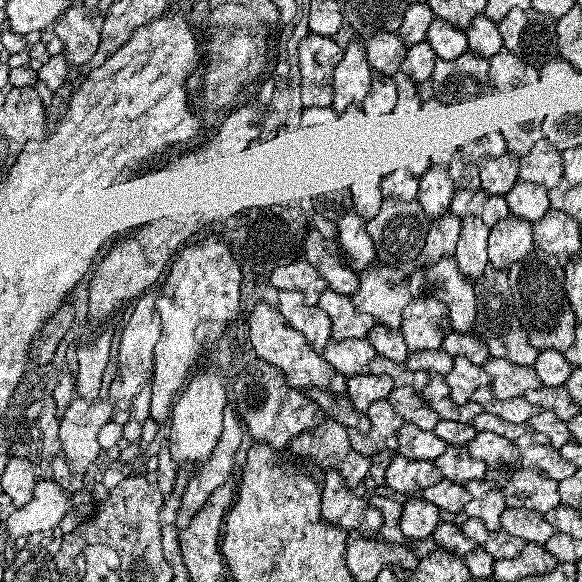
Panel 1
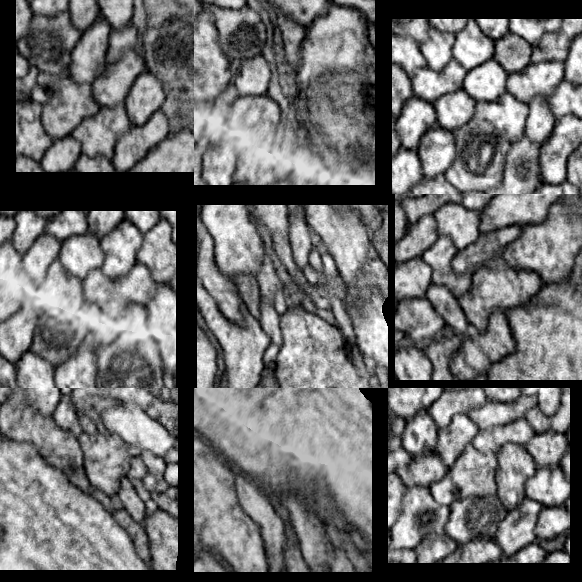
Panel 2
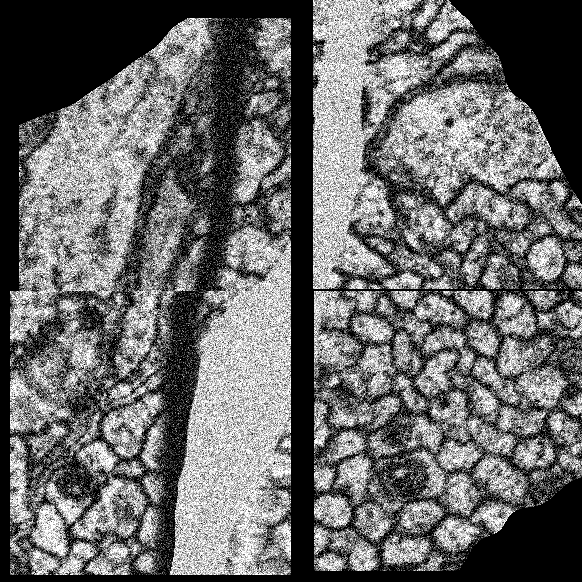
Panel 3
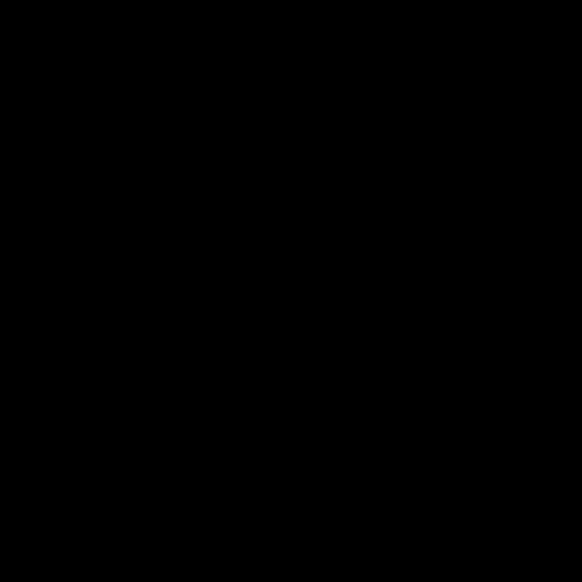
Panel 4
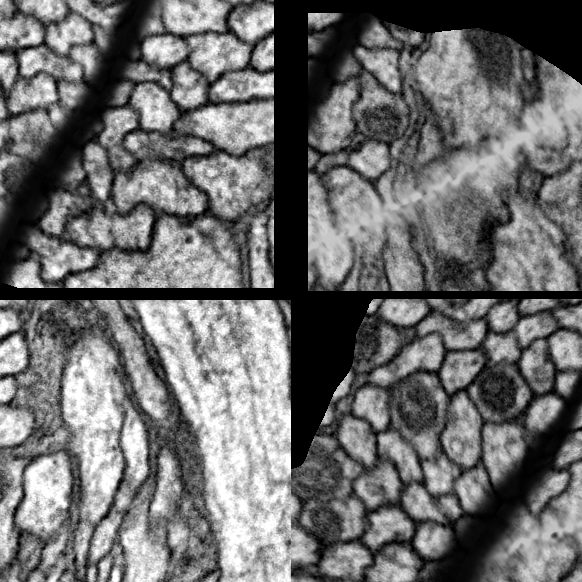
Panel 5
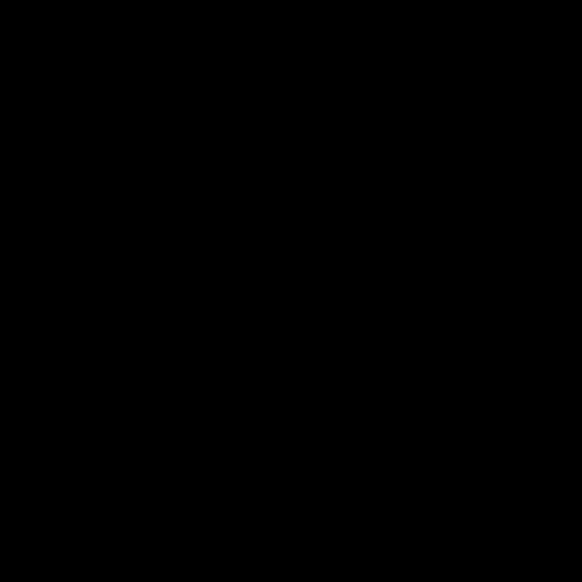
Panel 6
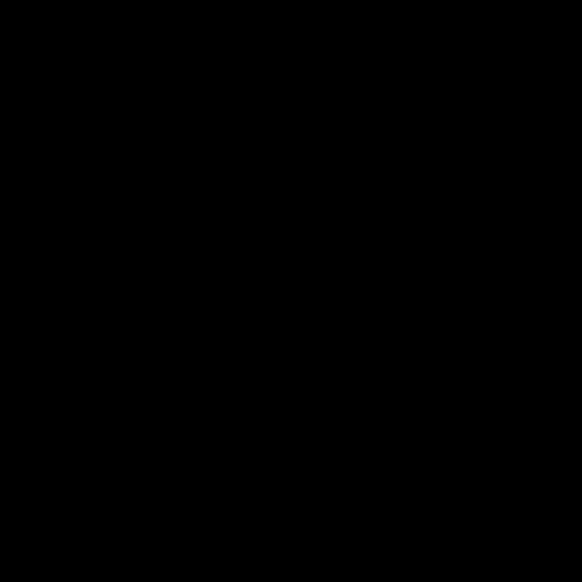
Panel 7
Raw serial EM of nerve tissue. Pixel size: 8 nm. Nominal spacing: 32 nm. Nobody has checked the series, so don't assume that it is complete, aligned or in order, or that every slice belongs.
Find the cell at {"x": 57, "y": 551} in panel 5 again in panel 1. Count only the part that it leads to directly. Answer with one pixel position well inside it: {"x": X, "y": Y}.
{"x": 165, "y": 474}

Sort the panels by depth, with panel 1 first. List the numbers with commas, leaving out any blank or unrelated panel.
1, 3, 2, 5

